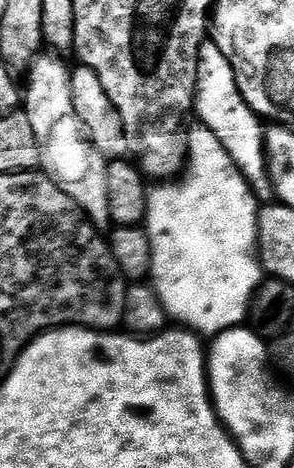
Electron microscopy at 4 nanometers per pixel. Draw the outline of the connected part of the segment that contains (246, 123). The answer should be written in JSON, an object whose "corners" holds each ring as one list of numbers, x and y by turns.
{"corners":[[209,46,203,52,203,60,199,63,198,75,198,96,195,99,195,110,197,118,201,118,203,123,211,129,210,133,222,144,229,154,233,164,247,180,252,191,259,202,271,202,276,195,274,179,272,173,266,170,266,157,264,155,264,129,260,121,261,116,254,110,246,100,243,90,240,88,238,71,233,60,227,57,216,47]]}

